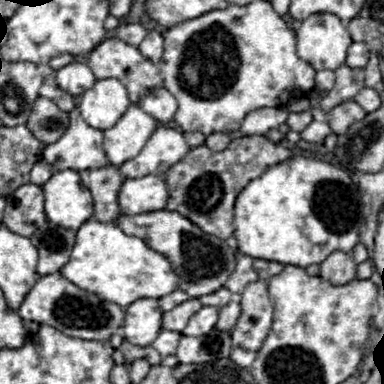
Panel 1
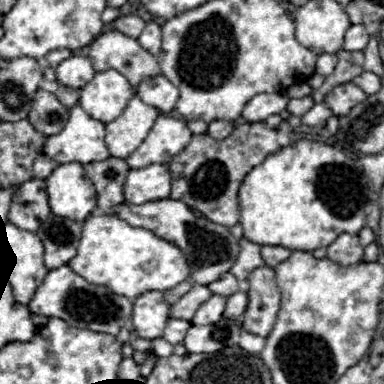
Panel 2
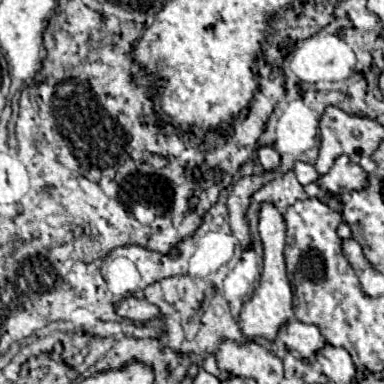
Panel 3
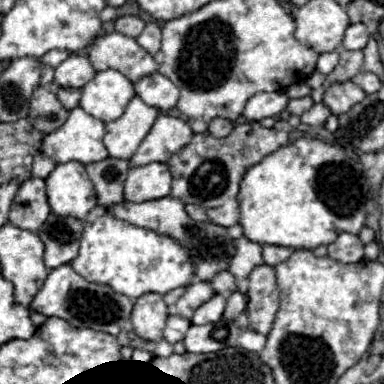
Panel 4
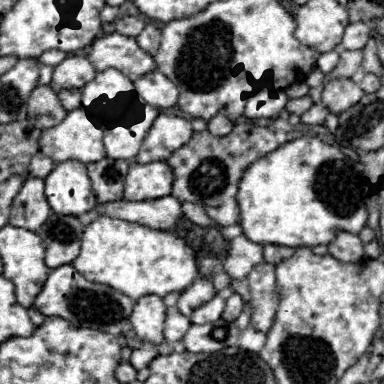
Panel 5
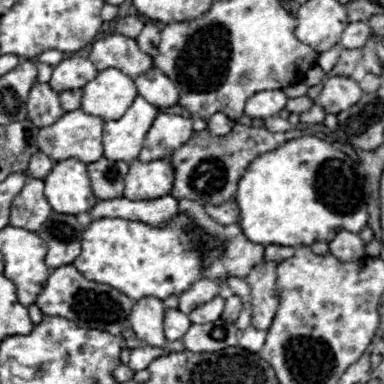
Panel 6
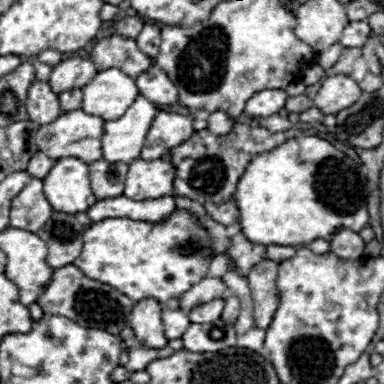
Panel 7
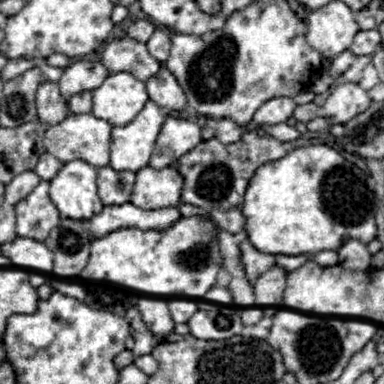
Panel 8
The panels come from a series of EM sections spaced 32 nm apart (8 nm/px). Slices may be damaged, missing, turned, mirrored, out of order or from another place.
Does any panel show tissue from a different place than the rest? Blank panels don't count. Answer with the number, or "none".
3

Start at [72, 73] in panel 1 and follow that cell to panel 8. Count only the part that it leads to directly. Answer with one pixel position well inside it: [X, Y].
[82, 76]

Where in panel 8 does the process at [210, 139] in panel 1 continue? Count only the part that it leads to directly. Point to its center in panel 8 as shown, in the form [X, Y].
[228, 132]

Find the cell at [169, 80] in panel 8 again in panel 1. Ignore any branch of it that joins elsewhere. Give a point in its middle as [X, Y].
[159, 103]

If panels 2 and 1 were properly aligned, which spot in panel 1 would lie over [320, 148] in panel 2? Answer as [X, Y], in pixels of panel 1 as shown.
[317, 163]

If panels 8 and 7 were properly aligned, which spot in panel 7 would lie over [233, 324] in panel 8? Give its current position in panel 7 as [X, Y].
[226, 335]

